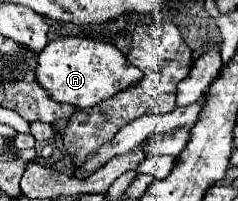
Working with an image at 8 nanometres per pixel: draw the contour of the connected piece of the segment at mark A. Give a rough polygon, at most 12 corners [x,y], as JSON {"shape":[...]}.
{"shape":[[59,37],[37,57],[37,81],[81,109],[141,79],[115,47]]}

